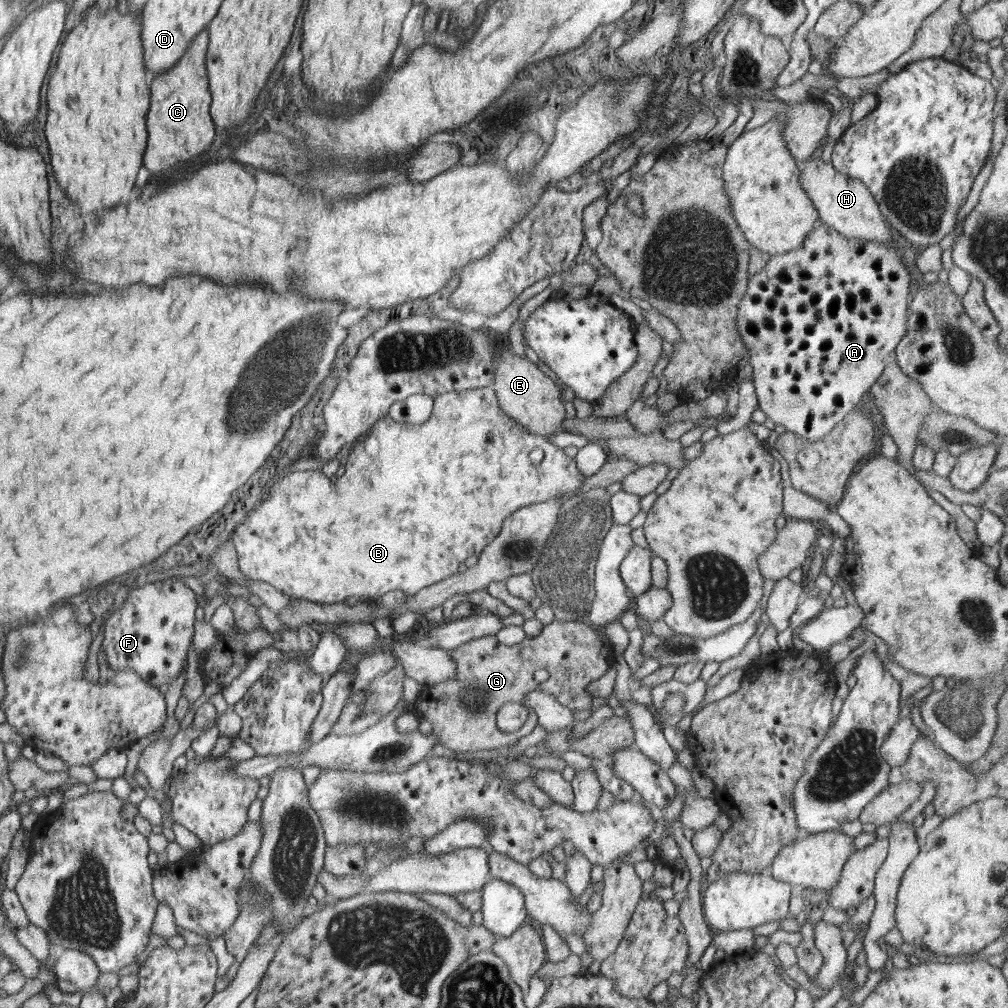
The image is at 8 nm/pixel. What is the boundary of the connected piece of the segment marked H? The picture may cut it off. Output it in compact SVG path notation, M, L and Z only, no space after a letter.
M809 156L799 160L799 163L802 186L819 212L820 220L829 223L836 229L836 232L844 236L873 240L873 242L881 242L885 246L897 246L897 242L891 237L889 224L885 221L876 199L861 180L839 173L832 163L820 158L814 159Z

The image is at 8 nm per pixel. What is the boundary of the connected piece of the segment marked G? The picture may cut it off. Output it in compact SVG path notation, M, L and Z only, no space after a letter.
M553 621L543 626L540 634L535 637L525 637L515 645L500 643L498 635L486 635L472 639L460 645L450 653L456 665L455 677L437 686L426 686L422 690L423 696L418 699L417 716L428 718L433 726L433 732L440 737L440 745L450 750L472 753L478 750L496 750L500 747L517 743L521 738L529 735L536 728L538 717L530 709L528 718L517 732L502 732L496 725L496 712L507 701L525 700L525 696L533 690L549 692L562 705L570 710L588 710L592 707L593 696L588 692L588 685L599 679L614 662L613 649L604 640L602 634L590 627L587 621Z

